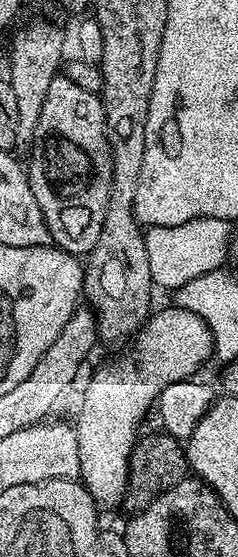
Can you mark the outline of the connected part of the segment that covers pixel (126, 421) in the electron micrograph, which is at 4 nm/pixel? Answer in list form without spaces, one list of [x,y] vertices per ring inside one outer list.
[[[169,306],[161,312],[153,311],[149,318],[141,325],[131,341],[132,353],[121,360],[112,360],[104,364],[88,380],[84,388],[84,401],[80,404],[80,413],[74,419],[74,427],[78,434],[78,462],[80,463],[79,481],[84,489],[94,497],[97,505],[112,508],[123,505],[126,486],[128,485],[128,467],[132,451],[136,449],[136,442],[141,435],[140,423],[148,411],[153,411],[159,401],[162,390],[179,380],[186,380],[197,375],[196,372],[214,356],[212,346],[212,331],[206,326],[198,314],[185,308]]]

